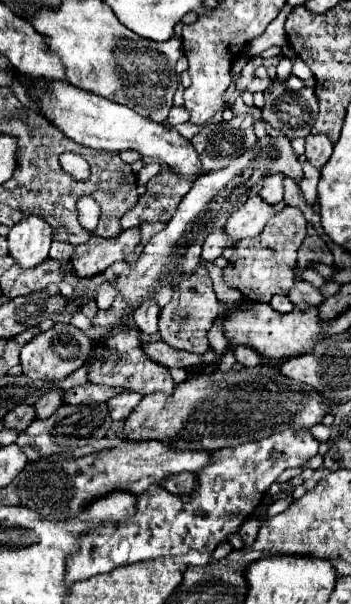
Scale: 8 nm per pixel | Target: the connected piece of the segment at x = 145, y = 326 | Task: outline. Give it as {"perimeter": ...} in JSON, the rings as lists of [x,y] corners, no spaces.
{"perimeter":[[[148,298],[148,300],[134,312],[134,322],[136,322],[138,330],[144,332],[144,334],[154,334],[154,332],[158,332],[158,314],[160,314],[160,310],[158,310],[156,302]]]}

